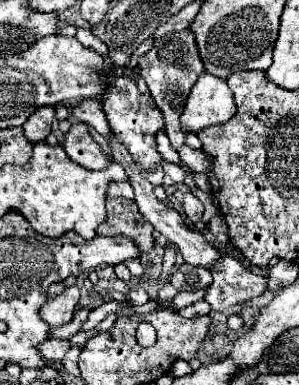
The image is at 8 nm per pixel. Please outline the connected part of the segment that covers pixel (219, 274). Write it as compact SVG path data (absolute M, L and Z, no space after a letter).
M223 252L223 258L213 270L213 284L203 300L209 302L213 310L225 310L237 302L257 298L267 290L265 276L251 272L239 260Z

